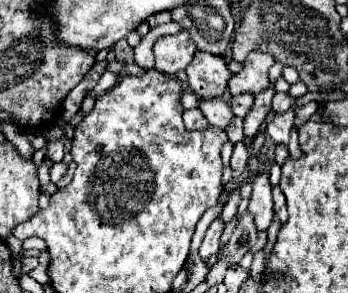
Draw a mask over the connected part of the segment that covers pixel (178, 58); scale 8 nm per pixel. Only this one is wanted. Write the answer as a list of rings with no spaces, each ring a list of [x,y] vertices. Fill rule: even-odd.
[[[180,32],[174,36],[162,36],[154,44],[154,56],[156,56],[156,70],[166,74],[176,74],[180,70],[186,70],[196,54],[196,46],[188,32]]]

